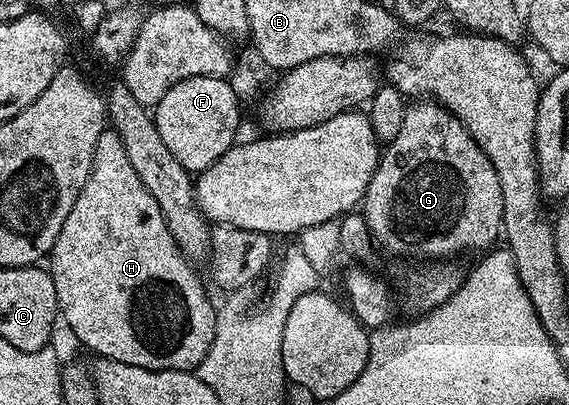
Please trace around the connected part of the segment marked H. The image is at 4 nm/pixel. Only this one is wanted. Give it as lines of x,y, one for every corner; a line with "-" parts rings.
112,128
102,130
100,139
96,139
96,151
92,159
92,167
76,203
72,203
72,211
68,211
68,219
64,219
64,227
60,227
60,235
54,241
54,248
48,257
48,268
51,277
56,283
56,299
60,310
61,320
66,320
68,328
74,332
74,337
86,349
91,349
94,355
106,357
116,363
124,363
132,367
144,367
145,369
185,369
197,370
198,364
208,355
210,344
214,338
216,327
216,305
210,302
206,289
202,286
200,278
194,274
191,262
180,251
176,239
168,231
168,223
164,223
164,215
152,199
148,187
140,183
140,175
132,168
132,163
124,151
124,143
120,143
120,135

